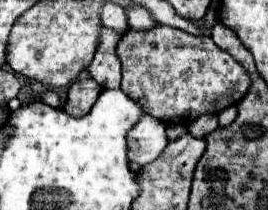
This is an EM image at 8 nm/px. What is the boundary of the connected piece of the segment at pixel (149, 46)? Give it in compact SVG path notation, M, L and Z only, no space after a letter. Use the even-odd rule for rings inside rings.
M154 26L146 32L130 30L116 44L116 54L121 62L121 89L134 100L142 102L148 114L166 124L188 126L202 114L218 114L226 106L238 104L250 86L250 76L246 74L246 70L238 62L234 62L228 52L220 50L210 36L188 36L186 32L170 26Z

